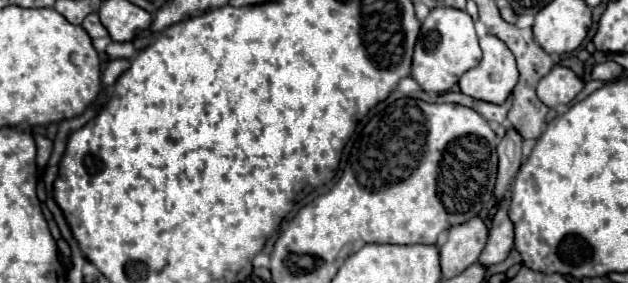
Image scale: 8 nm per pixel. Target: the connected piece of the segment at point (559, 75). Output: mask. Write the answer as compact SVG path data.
M555 66L537 86L537 96L547 108L555 108L559 104L569 104L581 90L583 80L575 76L569 68Z

